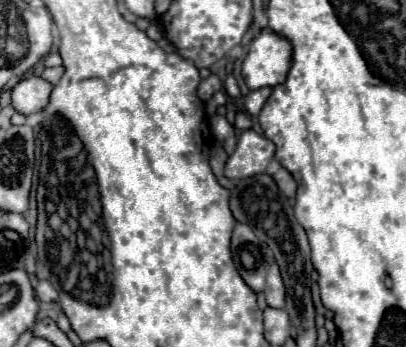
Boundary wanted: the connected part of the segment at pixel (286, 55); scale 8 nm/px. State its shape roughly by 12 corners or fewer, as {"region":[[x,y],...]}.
{"region":[[261,30],[241,74],[249,90],[275,88],[289,74],[293,48]]}

